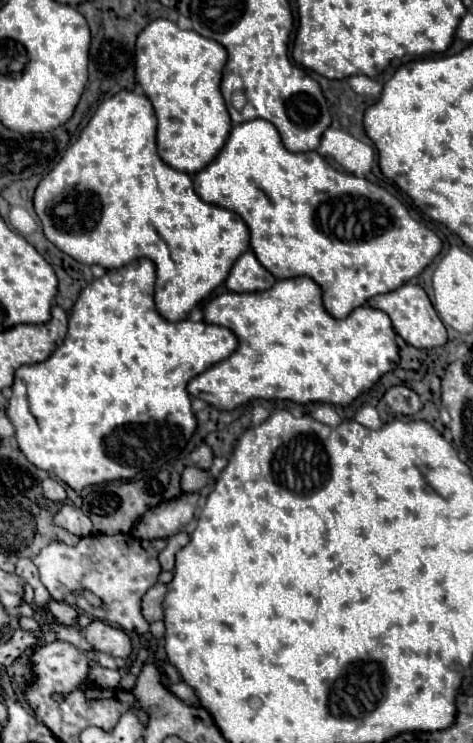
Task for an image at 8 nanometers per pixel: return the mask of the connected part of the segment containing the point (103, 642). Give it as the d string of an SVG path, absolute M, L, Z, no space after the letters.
M93 620L85 630L85 638L97 652L105 652L113 658L131 656L131 640L121 628L113 628L101 620Z

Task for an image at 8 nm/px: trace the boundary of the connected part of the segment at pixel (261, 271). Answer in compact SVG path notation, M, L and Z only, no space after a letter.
M247 250L237 258L225 284L231 292L257 292L271 288L275 282L277 278L255 258L251 250Z

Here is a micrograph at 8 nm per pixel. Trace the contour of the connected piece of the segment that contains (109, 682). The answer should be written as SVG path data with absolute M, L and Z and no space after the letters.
M95 666L91 668L89 672L89 680L101 688L117 688L119 686L119 680L121 680L121 674L117 670L109 670L109 668L103 668L103 666Z

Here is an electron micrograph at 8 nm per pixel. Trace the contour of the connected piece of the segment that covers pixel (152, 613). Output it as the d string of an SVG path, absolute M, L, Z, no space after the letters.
M157 582L153 588L149 588L149 592L145 594L143 600L143 616L149 622L161 620L163 618L163 598L167 594L167 586Z

